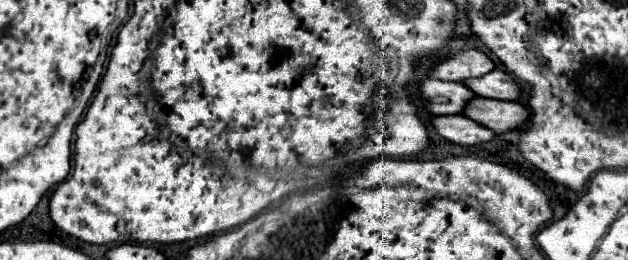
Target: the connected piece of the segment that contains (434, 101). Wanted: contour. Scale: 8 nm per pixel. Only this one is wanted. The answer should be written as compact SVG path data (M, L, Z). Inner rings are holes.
M423 79L421 95L429 101L429 111L433 115L457 115L461 113L471 99L477 95L463 83L451 83L451 81L439 81L439 79Z

